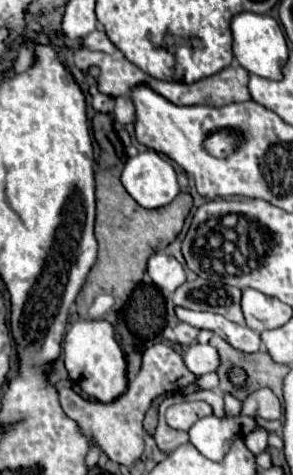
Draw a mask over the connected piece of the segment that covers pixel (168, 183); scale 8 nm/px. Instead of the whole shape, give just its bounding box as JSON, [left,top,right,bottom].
[120,150,180,210]

